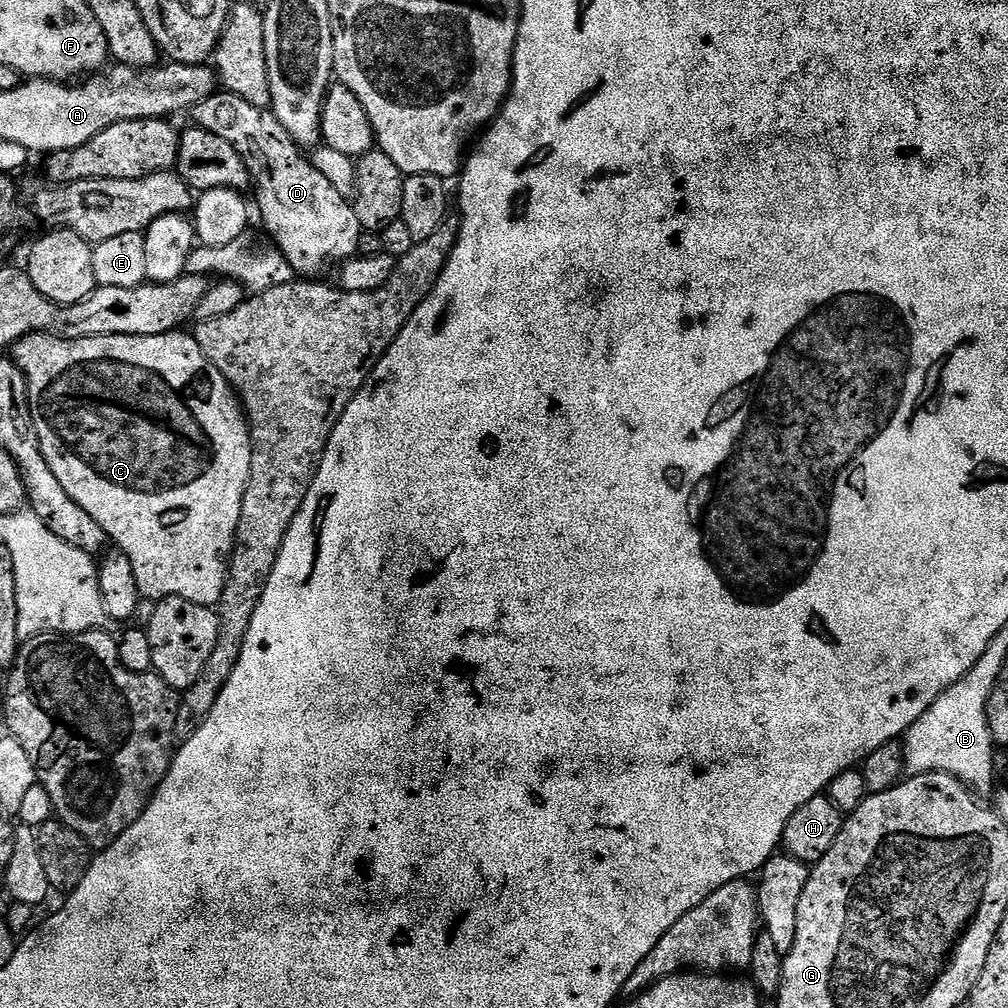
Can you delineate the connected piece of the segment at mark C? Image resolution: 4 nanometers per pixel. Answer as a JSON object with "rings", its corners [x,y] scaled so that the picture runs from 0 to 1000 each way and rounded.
{"rings":[[[176,327],[156,333],[94,333],[66,337],[52,329],[31,329],[11,342],[10,356],[17,361],[28,380],[30,411],[33,413],[41,448],[50,466],[66,490],[69,490],[69,494],[101,522],[117,547],[129,554],[129,562],[133,562],[133,573],[137,573],[140,592],[144,596],[158,597],[167,591],[176,591],[196,597],[196,601],[214,603],[220,593],[222,578],[226,576],[226,558],[230,542],[234,539],[240,494],[248,474],[250,432],[246,430],[242,406],[231,389],[230,382],[224,379],[224,375],[220,375],[216,363],[206,360],[193,332],[187,330],[186,333],[183,327]]]}

